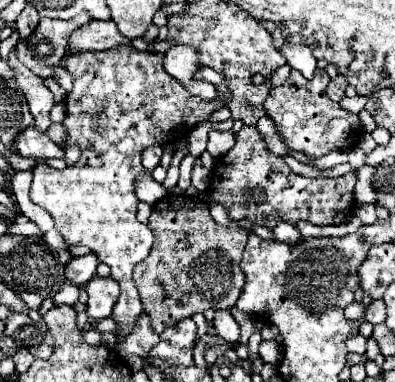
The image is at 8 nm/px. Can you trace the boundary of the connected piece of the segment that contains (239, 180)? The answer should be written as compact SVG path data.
M243 126L235 138L235 146L217 160L208 189L209 200L222 204L233 220L261 222L261 226L273 228L277 222L295 224L297 220L305 220L309 224L341 224L349 218L353 186L357 182L353 172L341 178L303 178L267 148L255 126Z

